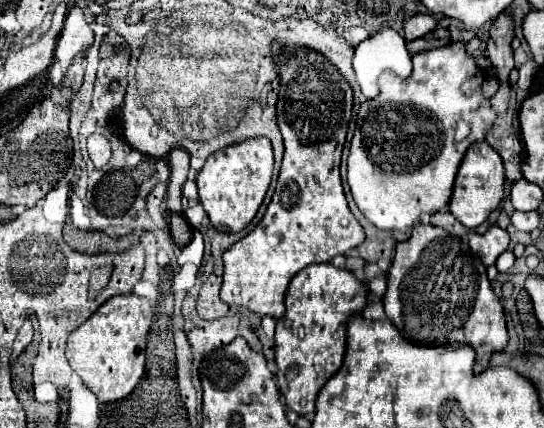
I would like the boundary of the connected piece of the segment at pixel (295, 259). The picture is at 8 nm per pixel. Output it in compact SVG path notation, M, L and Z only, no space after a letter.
M272 40L270 44L274 64L278 68L280 78L284 80L284 86L278 90L278 126L284 138L284 160L282 170L278 178L276 192L272 196L272 202L260 220L260 224L242 240L232 244L224 252L224 284L220 290L220 298L228 304L244 306L252 312L262 312L280 318L284 314L284 294L290 284L290 280L306 266L310 264L322 264L332 260L338 254L346 254L348 250L360 246L364 242L364 228L354 218L354 214L348 208L342 180L340 180L340 158L342 148L346 142L348 124L352 118L352 88L348 80L340 82L340 76L318 76L318 72L336 72L340 70L330 64L320 52L298 48L290 56L282 56L282 44L278 40Z

